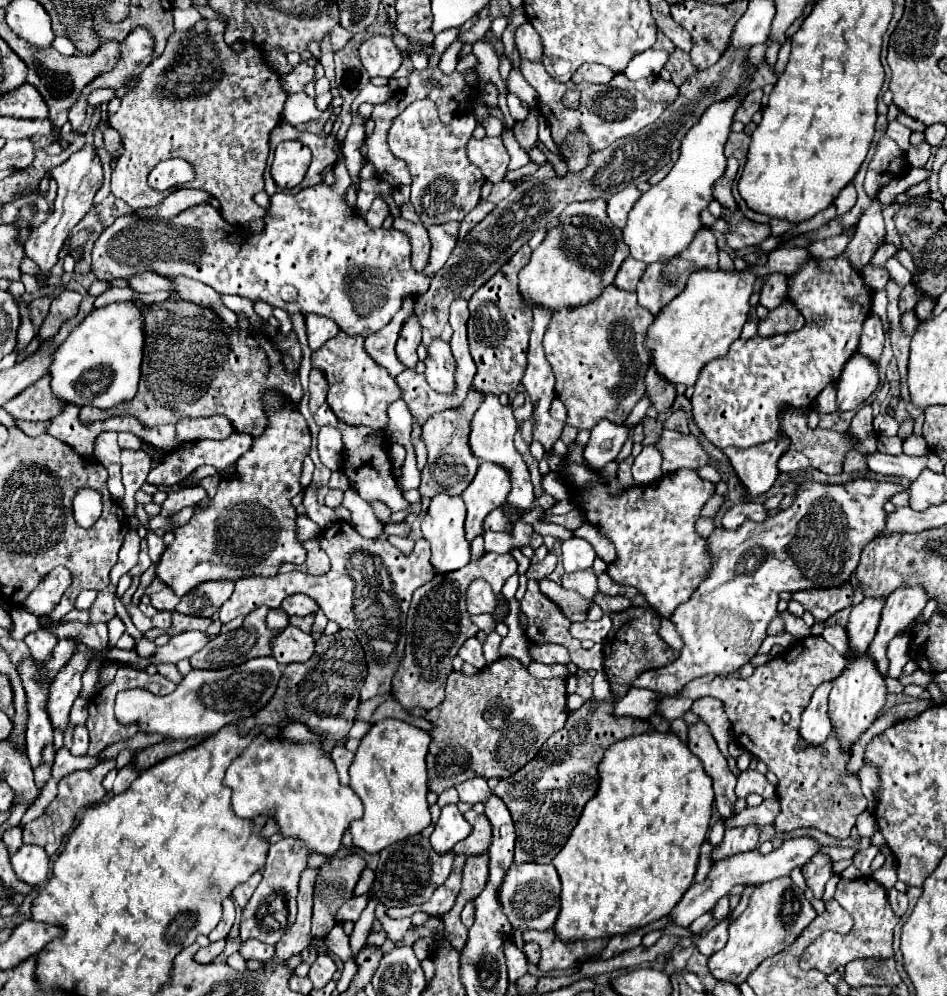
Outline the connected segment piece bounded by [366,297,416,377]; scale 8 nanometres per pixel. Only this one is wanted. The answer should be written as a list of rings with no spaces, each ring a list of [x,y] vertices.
[[[406,297],[402,301],[400,311],[394,315],[394,319],[384,329],[380,329],[380,331],[366,337],[368,355],[372,355],[372,359],[376,359],[376,363],[386,367],[388,373],[394,375],[394,377],[406,369],[404,363],[400,363],[400,359],[398,359],[396,351],[394,351],[394,345],[396,345],[396,339],[398,339],[398,333],[400,333],[400,327],[404,323],[404,319],[414,309],[414,303],[416,303],[414,297]]]

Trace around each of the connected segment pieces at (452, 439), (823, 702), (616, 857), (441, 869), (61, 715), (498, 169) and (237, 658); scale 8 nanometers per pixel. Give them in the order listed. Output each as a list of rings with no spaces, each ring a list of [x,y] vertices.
[[[470,389],[468,399],[458,407],[458,409],[448,409],[442,413],[432,415],[424,427],[422,435],[426,435],[426,449],[428,449],[428,461],[422,469],[422,483],[420,483],[420,493],[426,499],[432,499],[438,491],[444,491],[448,495],[460,495],[474,479],[476,469],[480,465],[480,459],[472,453],[468,435],[470,435],[470,421],[476,413],[476,407],[480,405],[482,393]]]
[[[830,681],[818,685],[818,689],[812,695],[810,705],[806,707],[806,711],[802,715],[800,735],[812,745],[824,743],[824,739],[828,737],[828,733],[832,729],[830,715],[828,715],[828,693],[830,693],[830,689],[832,689]]]
[[[672,731],[642,733],[614,743],[606,749],[598,775],[600,783],[594,797],[584,805],[568,843],[552,859],[562,881],[560,915],[554,931],[564,943],[628,933],[668,915],[694,881],[700,845],[710,829],[712,777]]]
[[[412,835],[404,841],[394,843],[392,847],[386,847],[380,851],[380,861],[376,869],[376,879],[372,885],[374,895],[386,905],[386,907],[404,907],[412,903],[426,903],[432,893],[448,879],[452,871],[454,851],[448,853],[436,853],[430,845],[430,839],[418,835]]]
[[[86,649],[84,653],[74,653],[70,661],[54,677],[52,695],[48,699],[48,715],[52,715],[52,725],[56,729],[66,729],[70,707],[82,689],[80,677],[86,671],[86,665],[94,657],[94,653],[96,653],[94,649]]]
[[[500,137],[472,139],[468,143],[468,157],[482,169],[490,183],[500,183],[508,173],[508,153]]]
[[[265,605],[258,607],[254,613],[246,615],[242,627],[238,627],[236,631],[224,633],[224,635],[216,635],[212,639],[212,643],[208,643],[208,647],[204,647],[204,651],[198,651],[196,655],[192,655],[192,659],[190,659],[192,667],[194,669],[228,669],[228,667],[238,667],[242,663],[246,663],[248,659],[270,655],[270,639],[278,631],[270,631],[266,627],[266,613],[268,611],[270,609]]]

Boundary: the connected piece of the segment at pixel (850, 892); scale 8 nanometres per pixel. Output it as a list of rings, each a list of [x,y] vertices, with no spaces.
[[[860,877],[854,881],[842,879],[838,883],[834,899],[852,915],[854,927],[846,935],[838,935],[832,931],[822,934],[822,937],[818,937],[812,945],[806,947],[806,951],[800,957],[800,967],[802,969],[818,969],[818,971],[830,975],[840,965],[846,965],[854,959],[866,959],[866,957],[892,959],[894,957],[892,931],[894,931],[894,925],[898,923],[898,917],[890,909],[886,889],[870,877]]]

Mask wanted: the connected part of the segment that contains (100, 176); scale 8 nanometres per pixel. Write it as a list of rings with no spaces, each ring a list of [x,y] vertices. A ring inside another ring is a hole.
[[[86,143],[84,149],[80,149],[68,161],[64,161],[62,165],[58,165],[58,167],[54,167],[50,171],[52,177],[58,183],[54,213],[40,227],[32,229],[32,235],[28,237],[28,243],[24,245],[26,255],[40,265],[40,273],[36,275],[40,283],[42,283],[42,277],[46,273],[50,273],[52,265],[58,261],[58,253],[60,253],[60,249],[64,245],[64,239],[68,237],[68,231],[90,211],[92,199],[94,199],[94,195],[98,193],[98,189],[104,183],[104,167],[102,167],[102,161],[100,161],[100,157],[96,152],[96,147],[93,144]]]

